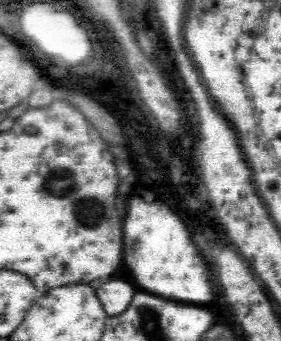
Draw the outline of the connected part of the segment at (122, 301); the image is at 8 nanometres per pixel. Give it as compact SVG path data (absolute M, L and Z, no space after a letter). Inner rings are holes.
M106 280L96 284L98 301L102 302L102 309L108 317L122 315L132 302L134 292L134 284L126 280Z

